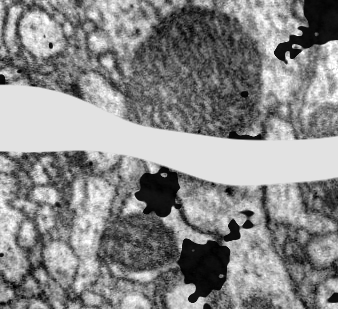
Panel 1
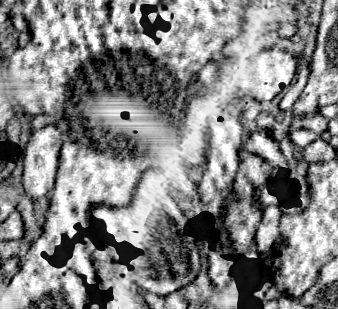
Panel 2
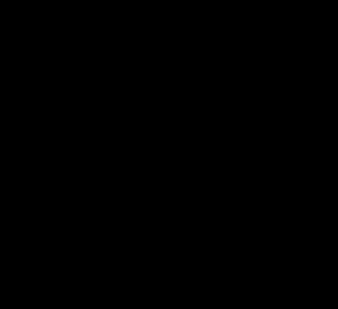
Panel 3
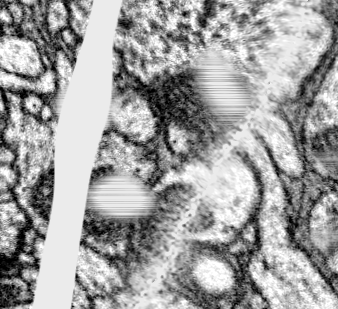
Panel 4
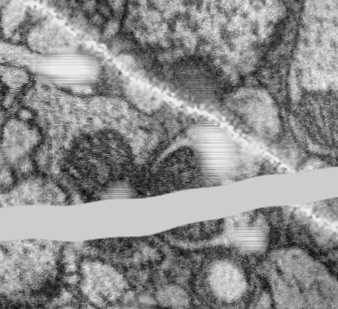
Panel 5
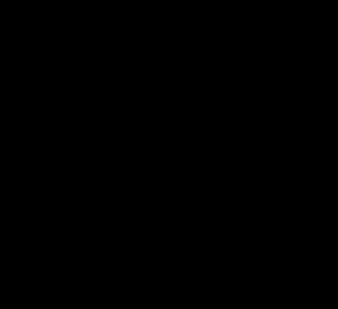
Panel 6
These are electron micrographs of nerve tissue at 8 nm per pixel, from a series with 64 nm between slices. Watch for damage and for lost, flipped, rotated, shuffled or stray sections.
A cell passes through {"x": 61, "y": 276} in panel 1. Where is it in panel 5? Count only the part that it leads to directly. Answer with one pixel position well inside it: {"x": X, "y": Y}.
{"x": 100, "y": 283}

